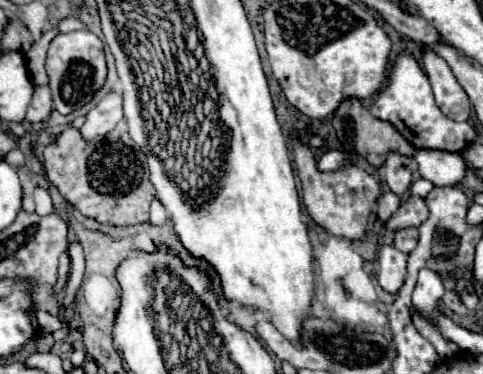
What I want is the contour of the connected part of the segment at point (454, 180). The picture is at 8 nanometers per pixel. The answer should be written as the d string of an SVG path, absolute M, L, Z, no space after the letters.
M419 149L415 153L415 161L419 163L421 177L431 181L435 187L457 185L467 173L467 165L459 153Z

